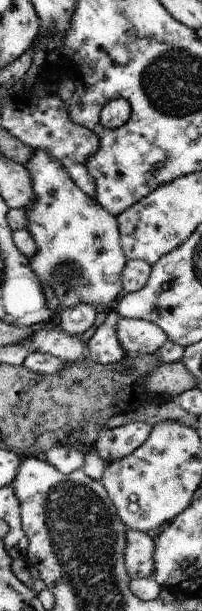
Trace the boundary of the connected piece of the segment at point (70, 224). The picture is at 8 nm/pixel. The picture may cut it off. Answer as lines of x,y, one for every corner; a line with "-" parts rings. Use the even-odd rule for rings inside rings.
33,151
32,157
24,165
28,169
32,179
32,191
34,191
34,203
30,209
24,209
28,225
26,231
30,233
36,243
34,256
28,259
30,269
38,277
40,285
47,285
54,291
59,301
59,311
76,307
80,303
97,307
99,310
110,310
113,304
118,302
118,296
122,293
122,271
128,263
127,257
120,245
120,233
117,216
110,215
88,193
84,193
68,175
68,171
62,167
60,161
52,159
46,151

